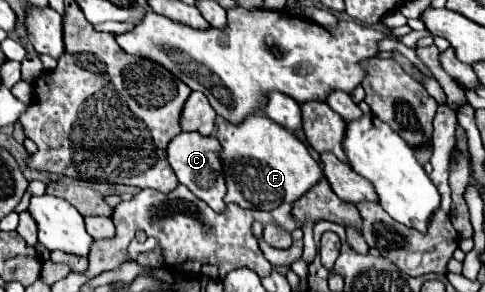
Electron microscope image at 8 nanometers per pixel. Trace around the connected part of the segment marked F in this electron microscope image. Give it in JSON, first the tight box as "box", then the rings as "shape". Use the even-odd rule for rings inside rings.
{"box":[216,114,322,212],"shape":[[[250,114],[242,120],[242,124],[220,120],[216,128],[216,138],[222,146],[220,160],[228,188],[224,196],[226,204],[270,212],[278,204],[296,202],[322,178],[322,168],[310,156],[308,148],[290,130],[266,120],[262,114]]]}

